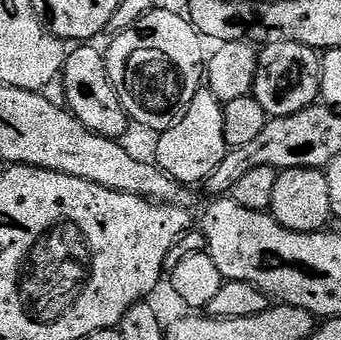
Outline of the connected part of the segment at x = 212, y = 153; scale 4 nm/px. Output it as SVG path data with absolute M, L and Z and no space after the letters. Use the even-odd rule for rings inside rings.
M208 88L199 89L192 104L188 104L186 113L174 125L157 135L158 147L152 158L169 178L175 178L180 184L205 183L216 172L216 168L220 168L228 153L224 140L223 105Z

